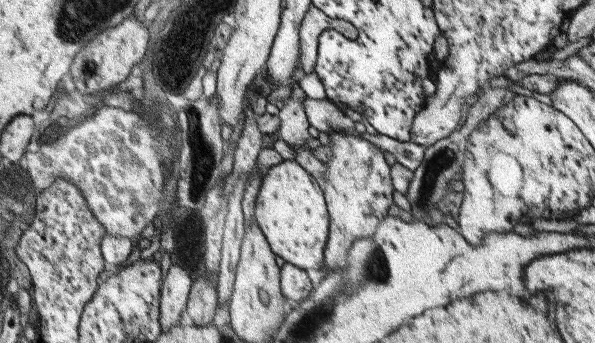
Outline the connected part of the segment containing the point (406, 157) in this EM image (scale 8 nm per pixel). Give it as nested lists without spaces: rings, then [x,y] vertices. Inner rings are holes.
[[[367,131],[360,134],[364,139],[368,139],[371,143],[374,143],[378,148],[387,150],[388,154],[392,157],[392,160],[402,164],[411,171],[418,168],[418,165],[424,158],[427,146],[414,143],[411,140],[408,142],[402,142],[396,140],[390,136],[378,133],[378,135],[372,135]]]

